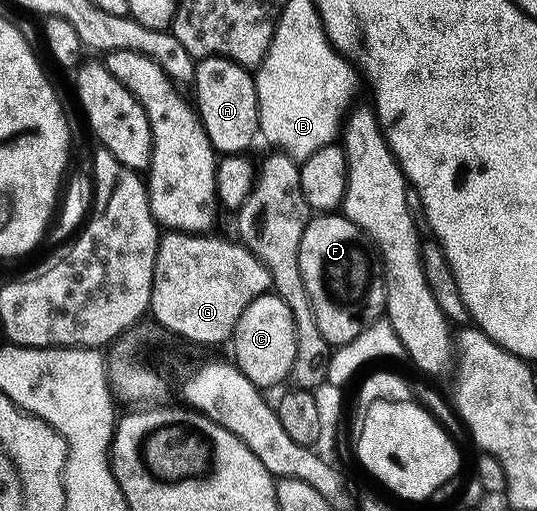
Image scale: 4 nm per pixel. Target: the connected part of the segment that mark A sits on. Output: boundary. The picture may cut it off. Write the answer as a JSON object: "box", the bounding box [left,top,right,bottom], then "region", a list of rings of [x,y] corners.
{"box":[193,57,260,156],"region":[[[209,57],[208,59],[198,60],[194,64],[195,66],[195,99],[193,95],[193,106],[196,111],[199,112],[199,120],[203,123],[205,133],[209,137],[209,141],[213,145],[213,149],[220,156],[230,155],[244,155],[246,156],[251,150],[250,147],[254,145],[255,139],[260,138],[259,134],[259,98],[257,97],[257,85],[255,84],[255,75],[244,69],[241,65],[237,65],[237,61],[229,61],[228,59],[222,59],[221,57]]]}

